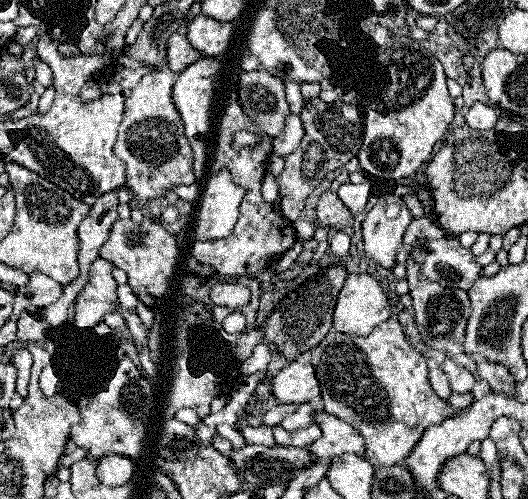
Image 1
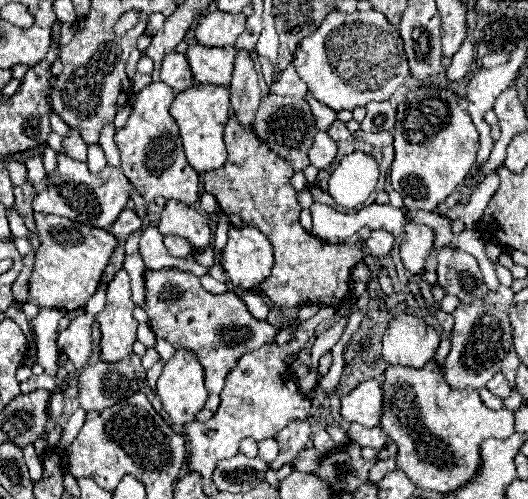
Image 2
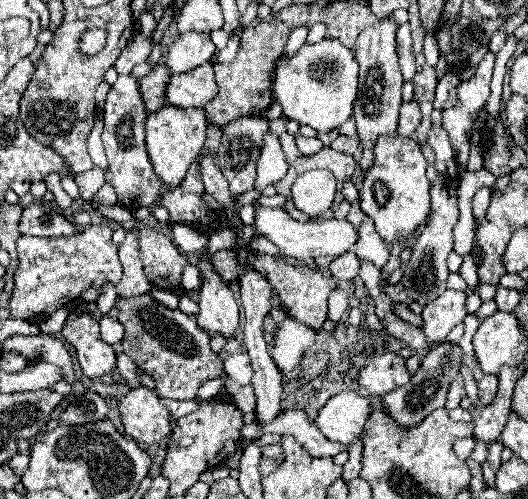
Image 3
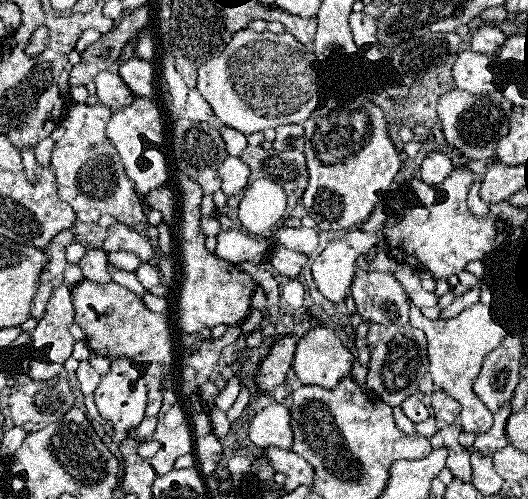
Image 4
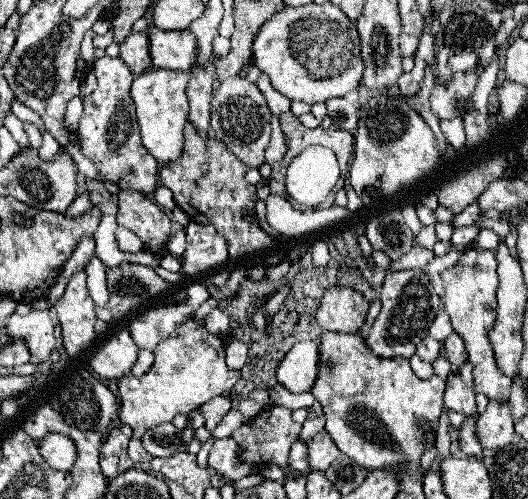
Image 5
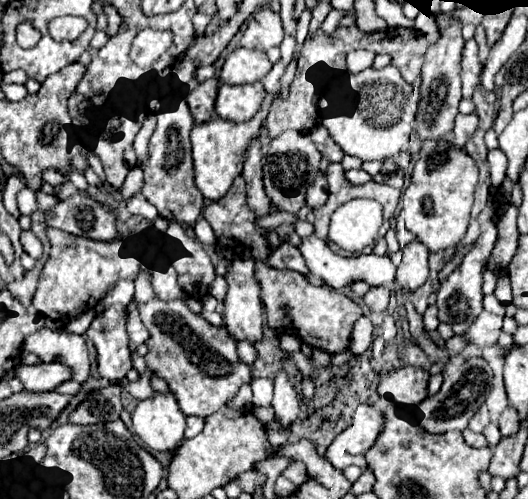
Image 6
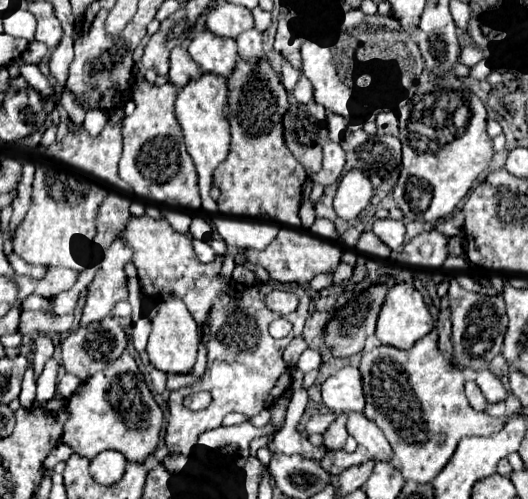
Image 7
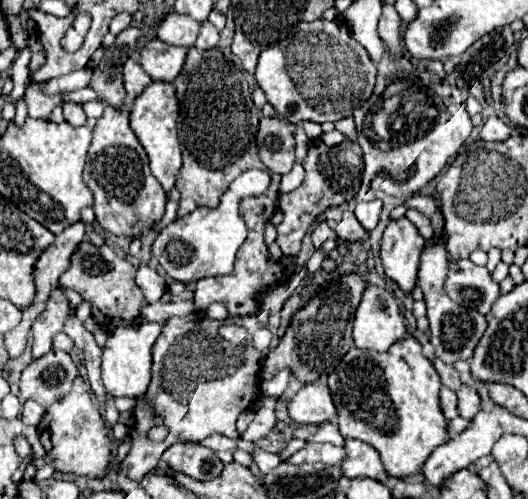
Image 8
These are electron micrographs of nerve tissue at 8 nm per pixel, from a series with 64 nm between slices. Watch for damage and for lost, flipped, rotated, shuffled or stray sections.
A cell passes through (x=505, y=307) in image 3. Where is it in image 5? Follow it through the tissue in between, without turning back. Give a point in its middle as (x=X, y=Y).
(x=487, y=240)

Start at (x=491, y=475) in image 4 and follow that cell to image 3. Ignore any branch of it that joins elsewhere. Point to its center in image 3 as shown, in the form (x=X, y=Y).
(x=516, y=475)

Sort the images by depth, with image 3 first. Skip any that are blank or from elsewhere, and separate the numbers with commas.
3, 6, 5, 2, 4, 7, 1, 8

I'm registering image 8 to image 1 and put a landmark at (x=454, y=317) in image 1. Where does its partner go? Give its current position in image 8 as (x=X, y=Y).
(x=468, y=336)

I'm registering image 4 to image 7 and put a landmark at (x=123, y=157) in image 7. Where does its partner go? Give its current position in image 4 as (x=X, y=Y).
(x=58, y=180)

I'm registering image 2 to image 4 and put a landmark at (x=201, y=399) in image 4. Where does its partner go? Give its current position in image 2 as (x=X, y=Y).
(x=294, y=375)

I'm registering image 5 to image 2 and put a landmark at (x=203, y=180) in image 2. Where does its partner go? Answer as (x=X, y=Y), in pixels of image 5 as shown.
(x=161, y=172)

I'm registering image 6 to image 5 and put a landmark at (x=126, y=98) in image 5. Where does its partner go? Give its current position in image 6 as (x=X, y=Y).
(x=182, y=141)

